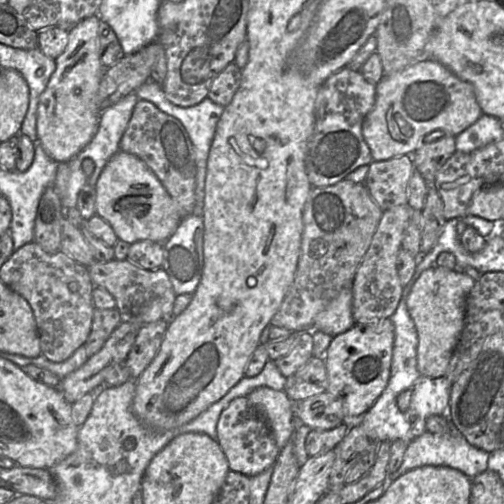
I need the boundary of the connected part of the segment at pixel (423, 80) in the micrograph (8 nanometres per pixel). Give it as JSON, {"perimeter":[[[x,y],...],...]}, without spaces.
{"perimeter":[[[432,59],[413,63],[376,84],[376,100],[362,124],[373,161],[412,155],[424,143],[447,135],[456,137],[482,115],[474,88]]]}

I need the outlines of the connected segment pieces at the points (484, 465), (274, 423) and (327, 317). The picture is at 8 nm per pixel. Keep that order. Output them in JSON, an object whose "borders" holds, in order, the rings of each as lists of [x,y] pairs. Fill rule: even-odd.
{"borders":[[[[454,424],[450,425],[450,430],[444,434],[435,434],[425,431],[422,435],[412,440],[404,453],[400,467],[389,475],[394,481],[409,470],[425,465],[448,466],[460,470],[469,478],[473,478],[488,469],[489,453],[471,445],[460,433]]],[[[259,387],[249,393],[247,398],[267,422],[279,449],[294,439],[295,403],[283,390]]],[[[351,287],[344,288],[339,295],[315,317],[312,330],[318,330],[334,337],[352,328],[356,324],[352,315],[352,300],[353,293]]]]}

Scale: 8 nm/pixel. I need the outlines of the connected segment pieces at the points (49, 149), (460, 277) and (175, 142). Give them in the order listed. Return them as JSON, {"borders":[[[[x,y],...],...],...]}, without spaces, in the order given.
{"borders":[[[[98,15],[82,19],[68,31],[68,43],[61,55],[56,58],[56,69],[51,75],[45,90],[39,97],[37,109],[37,143],[54,161],[68,162],[77,156],[92,140],[98,129],[100,110],[97,107],[97,92],[106,68],[99,57]]],[[[437,265],[424,270],[414,282],[406,305],[417,331],[417,369],[422,375],[445,375],[464,327],[466,298],[474,283],[475,279],[463,272]]],[[[139,99],[120,141],[120,150],[146,163],[177,205],[181,219],[193,214],[196,187],[196,160],[192,141],[184,125],[153,103]]]]}

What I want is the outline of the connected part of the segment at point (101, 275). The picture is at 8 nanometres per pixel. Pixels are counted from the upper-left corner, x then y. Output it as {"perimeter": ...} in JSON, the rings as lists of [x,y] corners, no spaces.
{"perimeter":[[[113,259],[108,262],[95,261],[88,266],[88,272],[95,286],[106,289],[116,301],[116,308],[123,318],[148,324],[158,320],[170,321],[176,294],[169,275],[163,267],[147,270],[132,263],[129,259]]]}

